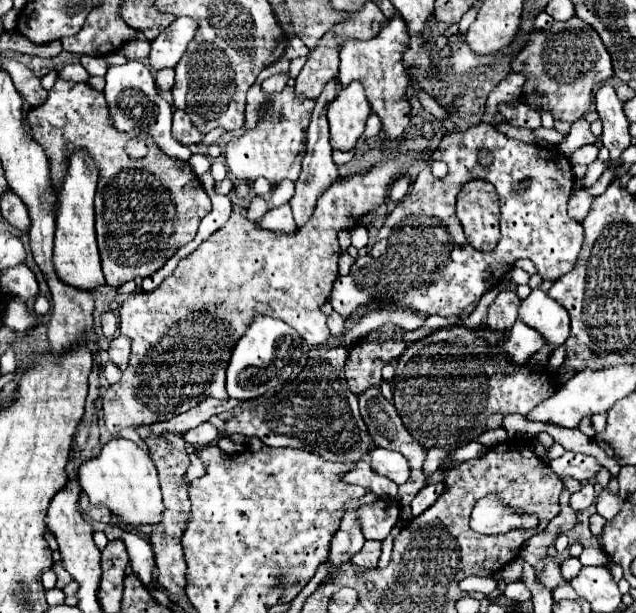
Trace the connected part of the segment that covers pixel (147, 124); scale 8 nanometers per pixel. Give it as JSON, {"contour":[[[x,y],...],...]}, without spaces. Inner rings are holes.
{"contour":[[[128,61],[120,67],[108,67],[104,97],[106,97],[106,103],[110,105],[110,113],[112,113],[116,129],[120,129],[120,131],[146,131],[152,135],[156,145],[172,159],[180,159],[180,161],[190,159],[192,151],[188,147],[182,147],[182,143],[178,143],[170,133],[172,109],[158,93],[150,67],[142,65],[140,61]]]}

